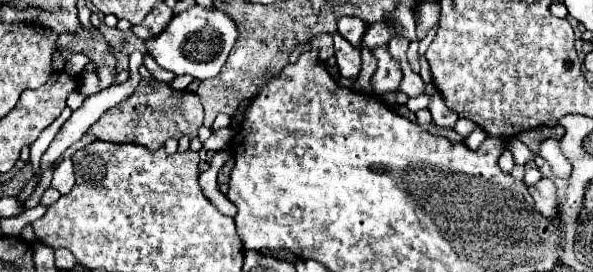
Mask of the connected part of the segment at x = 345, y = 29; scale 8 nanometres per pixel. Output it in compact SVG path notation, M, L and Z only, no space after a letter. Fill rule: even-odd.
M344 16L338 20L338 34L342 38L346 38L352 46L360 46L360 38L364 36L366 32L366 22L360 20L360 18L352 18L352 16Z

